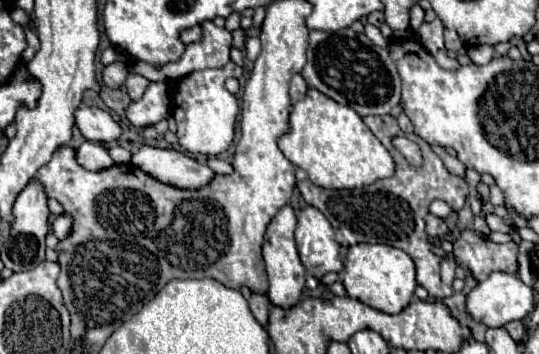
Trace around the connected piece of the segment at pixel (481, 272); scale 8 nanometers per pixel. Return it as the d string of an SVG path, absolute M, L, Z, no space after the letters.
M464 230L460 238L454 240L454 254L472 270L476 280L486 280L492 272L514 274L516 248L512 240L506 244L492 244L488 238L480 238L470 230Z

